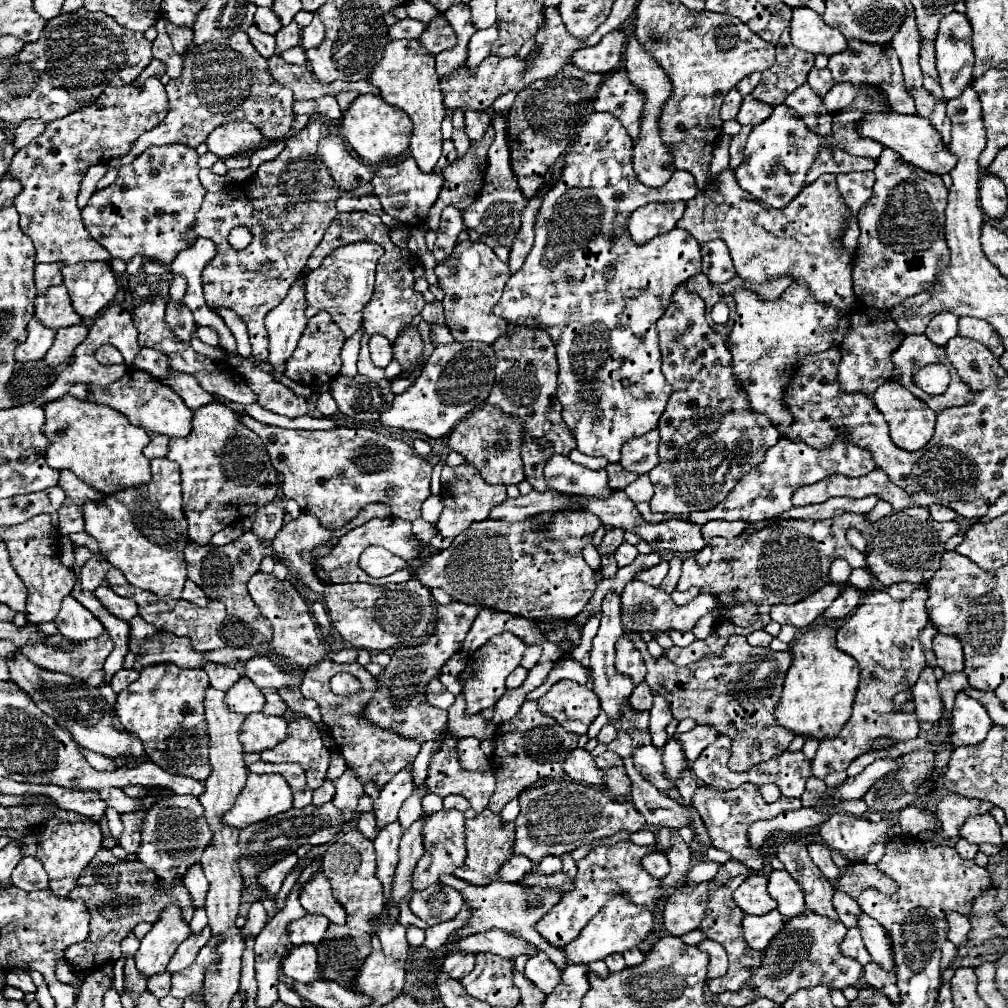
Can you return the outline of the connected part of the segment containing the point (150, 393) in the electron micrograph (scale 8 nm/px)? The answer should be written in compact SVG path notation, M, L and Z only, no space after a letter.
M128 368L124 376L108 386L92 388L92 398L98 404L106 404L118 412L122 412L130 424L144 428L146 432L164 434L164 436L186 436L192 428L192 410L184 404L184 400L168 386L160 384L158 380L148 380L150 374Z

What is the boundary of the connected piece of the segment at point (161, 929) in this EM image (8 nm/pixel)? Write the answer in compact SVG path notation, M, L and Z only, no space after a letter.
M170 904L154 928L144 936L136 952L136 968L144 978L162 974L176 948L190 936L190 926L182 920L180 908Z

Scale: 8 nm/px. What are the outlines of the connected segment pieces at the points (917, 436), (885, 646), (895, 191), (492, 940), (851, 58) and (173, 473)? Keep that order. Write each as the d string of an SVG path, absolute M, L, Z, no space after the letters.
M886 382L884 386L880 386L876 390L876 394L872 398L876 402L876 408L884 414L884 418L890 426L890 438L898 448L914 452L930 442L930 438L934 434L934 424L936 424L936 412L930 410L914 394L904 390L904 386L898 386L896 382Z
M916 590L912 598L902 602L894 600L888 592L872 592L866 604L858 606L858 610L846 618L846 624L838 628L836 646L858 662L860 686L856 692L852 718L836 738L826 738L820 742L820 748L812 762L812 774L816 778L826 778L830 772L846 770L850 762L860 754L880 748L870 746L878 738L904 742L918 736L920 722L914 722L912 714L896 708L892 700L898 692L912 688L926 666L924 648L918 640L918 634L928 622L926 598L926 590Z
M884 150L876 168L874 194L858 212L860 240L854 258L854 296L868 308L888 312L904 298L932 286L948 266L944 208L948 190L940 176L908 166L896 152Z
M488 930L482 934L472 934L466 938L460 938L452 950L466 950L466 952L490 952L490 954L498 954L502 958L516 958L520 954L526 954L528 958L532 954L538 954L538 948L532 946L530 942L514 936L514 934L506 934L504 930Z
M848 40L848 48L844 52L830 56L828 70L832 72L836 84L840 84L840 82L878 84L886 92L894 112L900 112L900 114L914 114L916 112L914 98L908 94L908 90L904 90L900 60L896 58L896 52L892 50L890 44L868 44L868 42L860 42L860 40Z
M168 458L150 462L152 478L142 490L120 490L100 502L84 504L84 530L96 538L102 556L120 568L134 588L158 596L180 598L186 582L184 546L188 544L188 522L182 508L180 470Z

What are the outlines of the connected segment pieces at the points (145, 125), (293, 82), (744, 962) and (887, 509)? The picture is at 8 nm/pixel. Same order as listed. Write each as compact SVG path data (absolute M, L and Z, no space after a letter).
M148 78L140 88L132 84L108 88L94 104L50 122L36 142L16 152L10 174L22 182L24 190L16 196L14 206L20 214L22 232L36 246L36 262L64 260L76 264L90 260L108 262L112 258L82 224L80 208L76 206L82 176L92 164L106 164L114 156L126 154L140 134L156 128L166 118L166 112L168 98L158 78Z
M280 56L268 58L268 68L270 68L272 78L276 78L276 82L288 86L294 92L294 100L314 100L314 98L322 98L326 94L338 94L340 90L356 90L360 94L378 94L376 88L366 80L352 82L352 84L318 82L308 66L288 64Z
M736 876L732 880L728 880L726 884L710 884L708 888L708 908L706 908L706 916L704 920L700 922L698 930L702 930L702 934L718 944L724 946L726 954L728 954L728 972L720 978L714 978L714 980L708 980L708 988L710 992L714 994L722 994L722 992L736 992L742 988L742 984L750 978L752 970L756 970L764 958L762 952L758 950L750 950L750 946L744 942L744 936L742 936L742 918L744 918L744 912L738 910L738 906L732 902L732 892L738 888L736 882L744 882L746 876Z
M880 500L872 510L870 510L870 514L868 514L868 520L870 522L878 522L878 520L882 520L882 518L886 518L888 514L892 512L892 506L888 504L888 502L884 502L884 500Z

